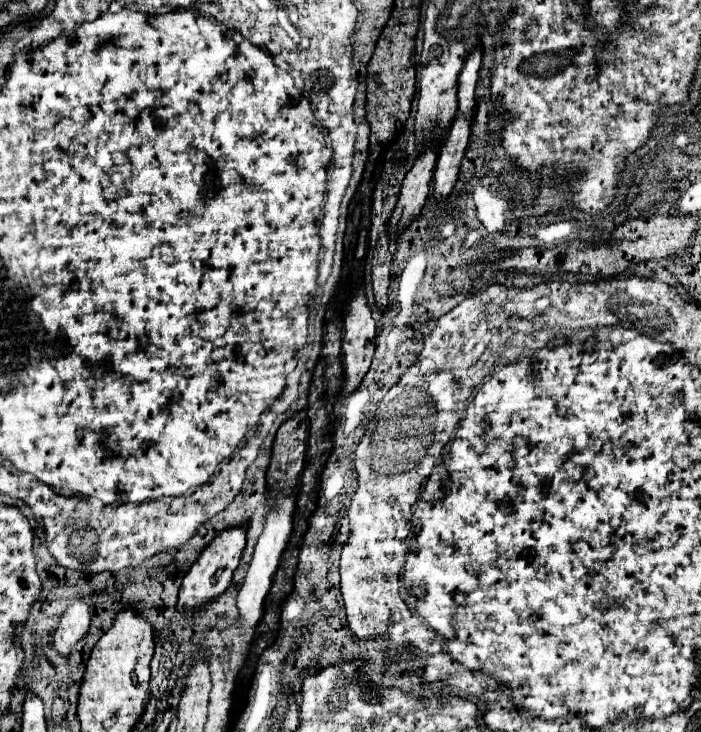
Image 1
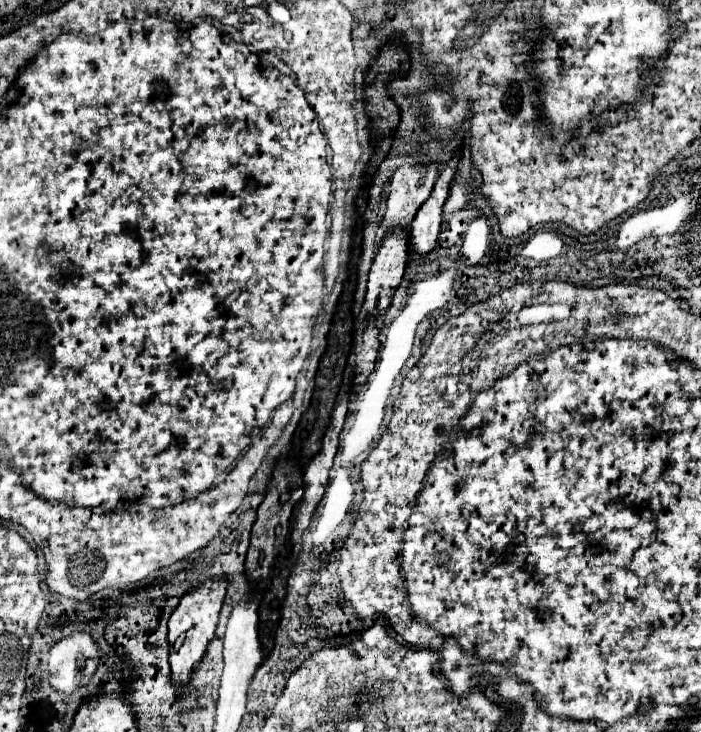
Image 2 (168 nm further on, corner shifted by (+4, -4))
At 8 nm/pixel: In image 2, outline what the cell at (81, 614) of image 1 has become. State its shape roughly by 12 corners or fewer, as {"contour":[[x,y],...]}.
{"contour":[[72,632],[50,650],[50,684],[70,696],[100,662],[96,642]]}

